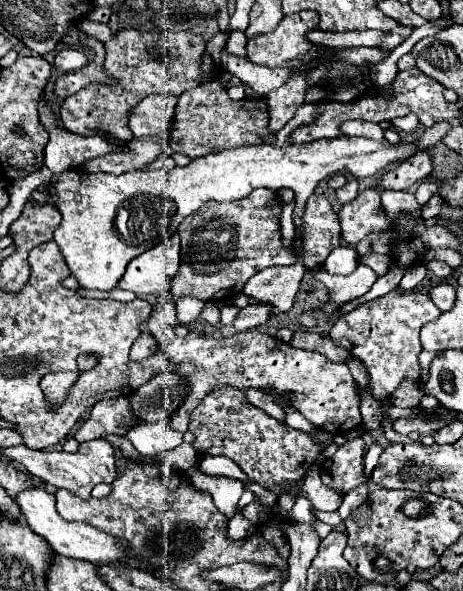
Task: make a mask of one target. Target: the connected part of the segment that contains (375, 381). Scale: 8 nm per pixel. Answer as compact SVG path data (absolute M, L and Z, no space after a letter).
M396 286L392 292L360 304L356 310L340 316L330 330L334 344L344 346L350 354L362 360L370 372L370 388L376 400L390 396L404 378L420 378L420 328L440 316L440 310L422 292L404 292Z

